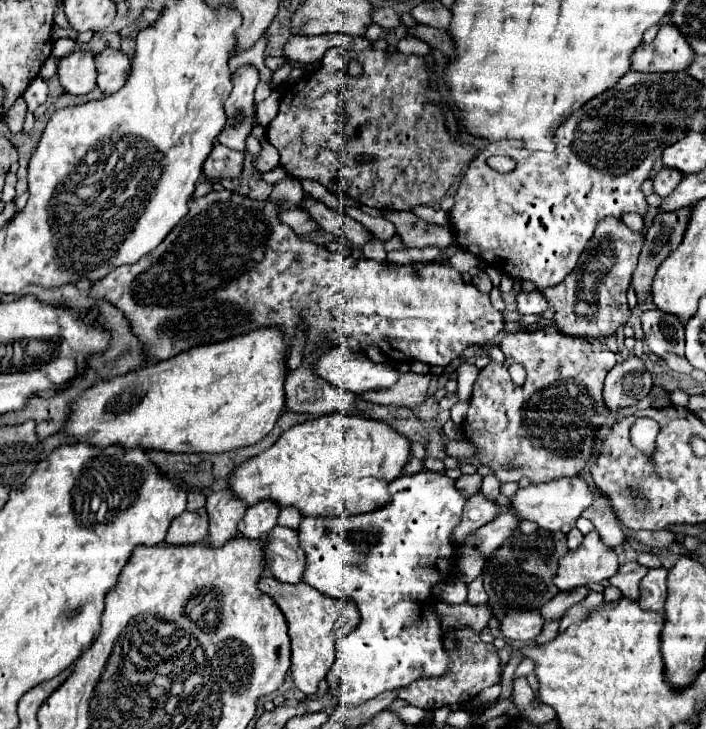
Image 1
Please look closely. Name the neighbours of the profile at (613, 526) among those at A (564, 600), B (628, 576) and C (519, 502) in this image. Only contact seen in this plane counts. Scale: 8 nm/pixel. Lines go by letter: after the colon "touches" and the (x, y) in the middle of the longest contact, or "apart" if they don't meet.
A: apart
B: apart
C: touches (587, 507)

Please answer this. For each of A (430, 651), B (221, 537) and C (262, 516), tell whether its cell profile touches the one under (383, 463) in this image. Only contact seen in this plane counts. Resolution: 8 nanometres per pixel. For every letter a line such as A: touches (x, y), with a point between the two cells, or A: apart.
A: touches (360, 513)
B: touches (236, 494)
C: touches (265, 499)

